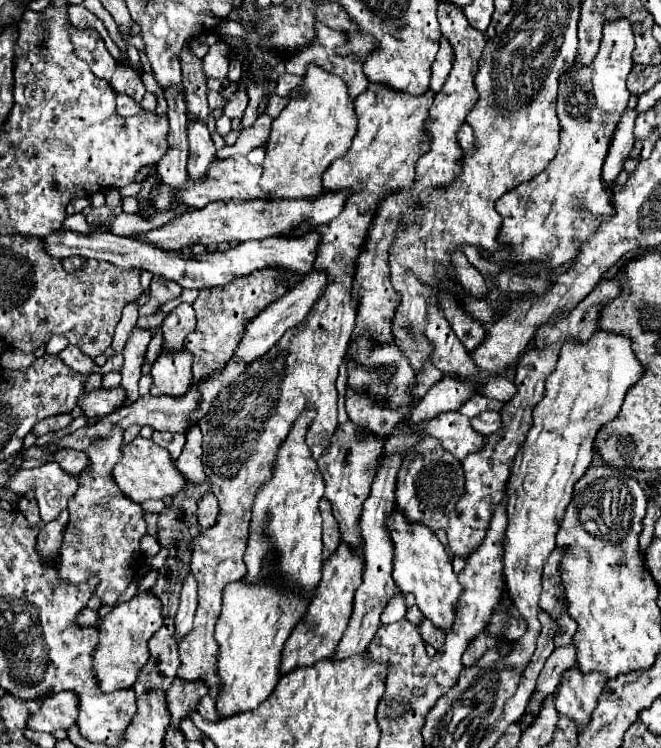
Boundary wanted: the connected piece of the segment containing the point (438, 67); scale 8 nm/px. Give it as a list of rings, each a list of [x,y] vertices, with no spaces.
[[[441,38],[441,48],[439,48],[439,54],[433,62],[433,74],[431,74],[431,88],[435,92],[439,92],[441,86],[445,84],[445,80],[451,72],[451,66],[453,66],[453,58],[455,58],[455,54],[453,54],[451,44],[445,38]]]

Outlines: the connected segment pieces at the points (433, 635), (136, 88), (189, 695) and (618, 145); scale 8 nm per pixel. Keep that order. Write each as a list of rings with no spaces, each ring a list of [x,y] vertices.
[[[423,620],[423,622],[421,622],[419,632],[421,632],[423,640],[425,640],[427,644],[431,644],[435,650],[439,650],[439,648],[443,646],[443,642],[445,642],[445,632],[439,630],[439,628],[435,628],[429,620]]]
[[[119,64],[119,66],[117,66],[117,70],[115,70],[113,78],[111,78],[111,86],[113,86],[117,92],[129,94],[129,96],[137,100],[137,102],[141,102],[146,93],[139,72],[133,70],[129,64],[123,64],[123,66]]]
[[[181,680],[173,682],[173,686],[167,690],[167,706],[171,714],[171,726],[179,728],[183,718],[189,718],[191,712],[195,712],[199,700],[207,694],[207,686],[203,682],[193,682],[189,686],[181,686]]]
[[[627,108],[621,116],[621,122],[615,128],[613,142],[609,146],[609,154],[605,158],[603,166],[603,178],[605,182],[613,182],[617,174],[623,170],[623,162],[629,158],[633,150],[633,122],[637,118],[635,108]]]

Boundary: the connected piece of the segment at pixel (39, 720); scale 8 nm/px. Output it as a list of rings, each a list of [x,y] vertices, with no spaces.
[[[57,692],[45,698],[41,710],[29,718],[27,726],[39,732],[55,732],[59,728],[69,728],[77,724],[79,698],[75,692]]]

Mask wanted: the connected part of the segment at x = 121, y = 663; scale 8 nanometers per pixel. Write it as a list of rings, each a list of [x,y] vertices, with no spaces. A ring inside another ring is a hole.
[[[145,590],[137,596],[133,596],[129,602],[117,604],[99,624],[101,642],[95,658],[95,674],[101,682],[101,690],[113,692],[119,688],[131,688],[141,672],[141,668],[149,662],[149,638],[163,626],[163,614],[161,614],[161,600],[151,592]]]

